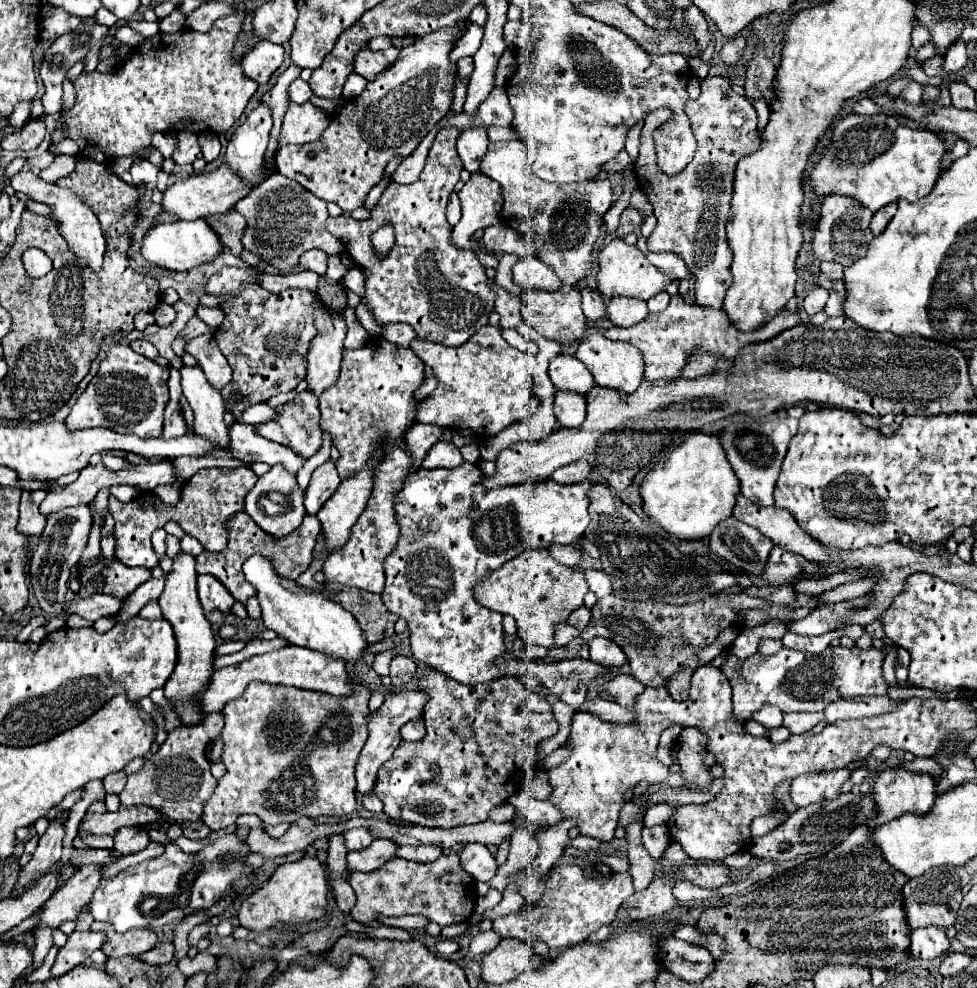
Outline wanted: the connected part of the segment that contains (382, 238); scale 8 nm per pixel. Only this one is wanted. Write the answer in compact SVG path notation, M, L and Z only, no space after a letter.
M387 223L383 227L379 227L371 235L371 243L373 243L375 255L387 255L393 249L393 243L395 243L395 231L393 231L393 227L389 227Z

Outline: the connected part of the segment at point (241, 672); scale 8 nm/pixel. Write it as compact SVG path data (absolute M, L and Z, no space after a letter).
M283 647L279 651L255 655L243 663L231 665L217 669L213 673L213 679L209 687L201 695L201 709L203 713L213 713L221 711L229 699L239 697L245 687L251 681L265 681L265 683L275 683L275 685L289 685L289 687L299 687L299 689L311 689L311 691L321 691L329 695L353 695L353 687L349 681L349 673L343 661L339 659L329 659L323 653L303 649L303 647Z

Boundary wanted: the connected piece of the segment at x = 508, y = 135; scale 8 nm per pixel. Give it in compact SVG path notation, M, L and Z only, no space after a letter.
M489 127L487 135L491 141L511 141L517 139L515 131L511 131L511 127Z

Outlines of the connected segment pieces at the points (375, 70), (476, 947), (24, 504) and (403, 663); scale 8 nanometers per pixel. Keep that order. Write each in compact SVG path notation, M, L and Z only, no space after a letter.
M369 47L361 49L355 57L355 73L365 77L367 81L373 81L381 71L389 69L397 61L399 51L395 47L389 47L385 51L369 51Z
M483 931L479 935L475 935L471 939L471 945L469 945L469 953L467 957L477 957L477 955L483 955L487 951L493 950L493 947L500 943L502 937L499 937L495 931Z
M23 491L21 505L19 505L19 523L17 531L25 535L41 535L45 527L45 517L39 513L39 505L45 499L45 491Z
M395 657L393 663L391 663L391 681L395 687L405 687L413 677L415 677L415 671L417 671L417 663L409 657Z

